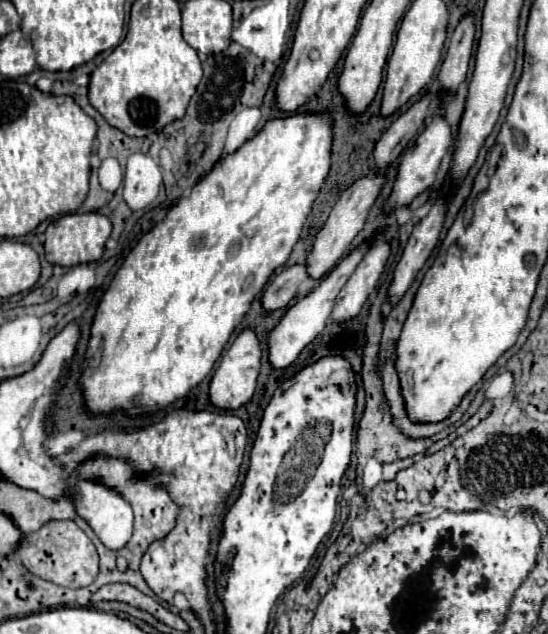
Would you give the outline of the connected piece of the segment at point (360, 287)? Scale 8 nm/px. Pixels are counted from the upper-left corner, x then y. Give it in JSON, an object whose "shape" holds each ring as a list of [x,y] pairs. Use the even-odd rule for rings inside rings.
{"shape":[[[377,242],[369,250],[369,254],[361,260],[357,270],[353,272],[353,276],[347,280],[341,294],[337,296],[337,304],[331,316],[333,322],[345,322],[359,314],[367,296],[375,290],[389,260],[389,254],[391,254],[391,244],[387,242]]]}

